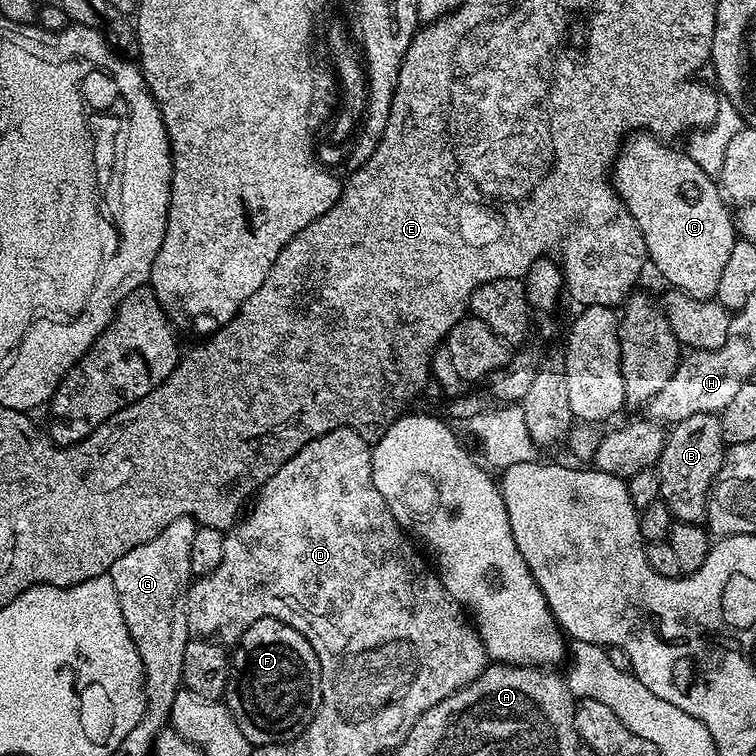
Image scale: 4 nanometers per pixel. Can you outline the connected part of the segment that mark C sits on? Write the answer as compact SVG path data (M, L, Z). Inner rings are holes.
M647 130L631 133L620 145L620 153L612 164L610 179L622 202L630 210L634 222L638 222L638 230L642 230L651 267L656 267L661 278L669 280L672 283L669 285L675 291L684 292L695 300L711 300L718 290L718 278L722 278L730 250L734 250L736 245L738 228L733 213L732 216L728 213L729 205L717 181L681 149L679 152L668 144L671 143L653 136Z

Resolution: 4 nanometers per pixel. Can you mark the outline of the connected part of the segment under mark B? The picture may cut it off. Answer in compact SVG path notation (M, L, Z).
M717 413L690 414L690 418L671 425L654 467L660 479L660 499L667 504L677 521L700 524L705 519L708 497L724 464L725 451L724 435Z

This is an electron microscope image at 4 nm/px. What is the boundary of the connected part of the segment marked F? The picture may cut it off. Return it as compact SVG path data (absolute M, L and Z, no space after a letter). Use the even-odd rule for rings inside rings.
M267 616L251 624L235 648L230 656L228 690L222 700L238 722L238 730L253 746L295 741L320 705L320 663L310 642L286 622Z

